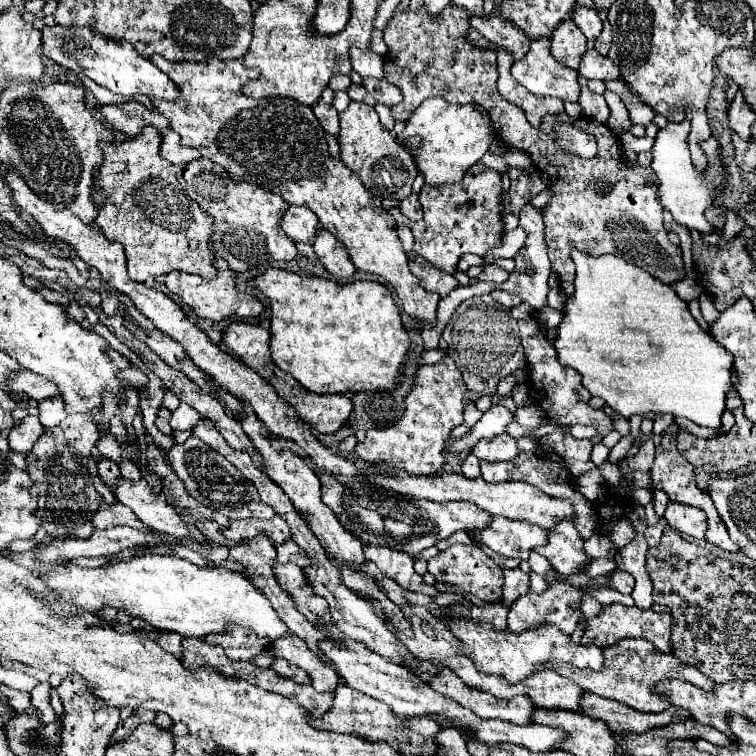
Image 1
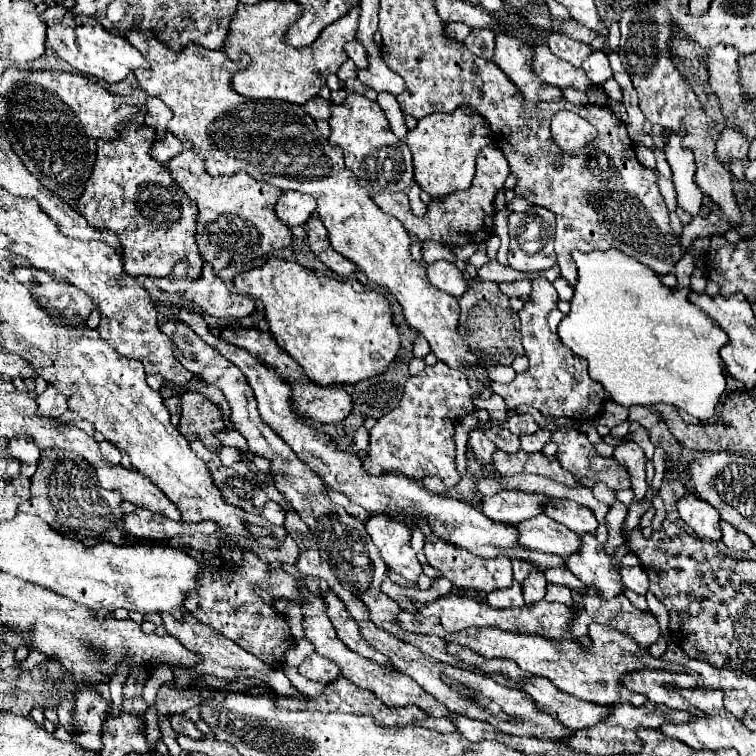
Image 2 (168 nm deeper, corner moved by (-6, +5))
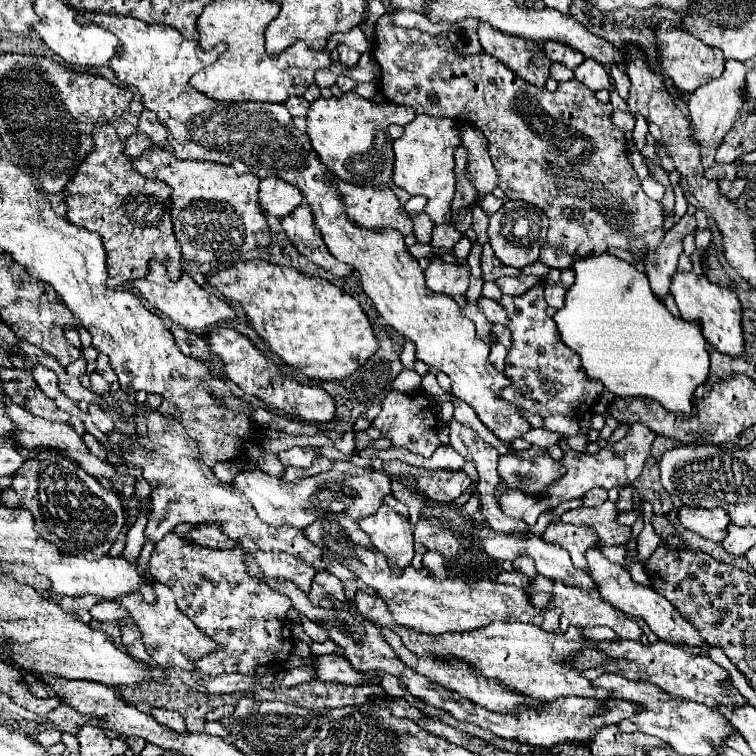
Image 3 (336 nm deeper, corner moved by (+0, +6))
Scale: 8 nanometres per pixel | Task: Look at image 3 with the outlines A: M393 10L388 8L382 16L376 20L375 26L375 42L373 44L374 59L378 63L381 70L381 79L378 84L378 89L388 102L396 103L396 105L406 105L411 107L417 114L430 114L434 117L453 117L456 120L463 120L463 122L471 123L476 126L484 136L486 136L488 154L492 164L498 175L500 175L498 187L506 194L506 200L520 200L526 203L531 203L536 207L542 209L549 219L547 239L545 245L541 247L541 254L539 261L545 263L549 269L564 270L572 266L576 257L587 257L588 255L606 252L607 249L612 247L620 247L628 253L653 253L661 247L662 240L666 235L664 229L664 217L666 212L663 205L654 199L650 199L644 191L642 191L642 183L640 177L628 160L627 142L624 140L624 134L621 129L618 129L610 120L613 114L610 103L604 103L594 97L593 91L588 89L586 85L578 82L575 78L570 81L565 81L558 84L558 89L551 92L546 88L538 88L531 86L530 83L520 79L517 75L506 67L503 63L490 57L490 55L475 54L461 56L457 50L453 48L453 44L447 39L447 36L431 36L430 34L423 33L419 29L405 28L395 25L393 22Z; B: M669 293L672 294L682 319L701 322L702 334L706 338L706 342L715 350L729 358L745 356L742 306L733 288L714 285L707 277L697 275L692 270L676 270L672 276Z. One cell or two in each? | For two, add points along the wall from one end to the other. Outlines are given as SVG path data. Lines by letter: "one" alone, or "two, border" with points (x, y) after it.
A: one
B: one

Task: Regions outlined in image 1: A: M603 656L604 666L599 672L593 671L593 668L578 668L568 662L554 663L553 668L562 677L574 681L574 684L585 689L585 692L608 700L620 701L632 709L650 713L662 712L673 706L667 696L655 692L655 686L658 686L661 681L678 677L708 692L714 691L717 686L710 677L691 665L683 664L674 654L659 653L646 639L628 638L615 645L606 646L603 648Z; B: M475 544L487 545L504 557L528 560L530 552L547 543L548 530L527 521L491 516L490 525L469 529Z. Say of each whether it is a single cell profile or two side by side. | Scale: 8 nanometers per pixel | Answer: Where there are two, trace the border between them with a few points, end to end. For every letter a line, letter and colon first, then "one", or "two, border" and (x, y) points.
A: one
B: one

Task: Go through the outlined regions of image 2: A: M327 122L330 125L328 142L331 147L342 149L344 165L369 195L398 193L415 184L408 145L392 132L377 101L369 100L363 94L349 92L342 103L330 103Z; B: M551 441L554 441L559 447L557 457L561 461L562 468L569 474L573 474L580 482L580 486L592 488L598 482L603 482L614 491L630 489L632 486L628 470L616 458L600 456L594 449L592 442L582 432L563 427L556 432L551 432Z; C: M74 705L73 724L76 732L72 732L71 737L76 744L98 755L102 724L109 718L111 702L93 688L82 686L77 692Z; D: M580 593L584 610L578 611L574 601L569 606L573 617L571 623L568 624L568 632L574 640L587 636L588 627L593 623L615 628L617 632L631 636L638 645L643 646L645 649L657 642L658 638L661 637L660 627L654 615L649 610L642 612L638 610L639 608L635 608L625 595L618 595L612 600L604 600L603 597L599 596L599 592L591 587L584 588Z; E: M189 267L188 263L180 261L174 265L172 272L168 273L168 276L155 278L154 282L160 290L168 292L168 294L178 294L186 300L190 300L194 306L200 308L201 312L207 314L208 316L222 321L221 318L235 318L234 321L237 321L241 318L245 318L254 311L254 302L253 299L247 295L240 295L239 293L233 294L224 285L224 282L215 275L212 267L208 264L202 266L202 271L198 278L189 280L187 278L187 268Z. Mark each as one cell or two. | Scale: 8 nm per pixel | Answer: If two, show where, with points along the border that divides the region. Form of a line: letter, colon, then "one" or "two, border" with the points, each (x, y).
A: one
B: one
C: one
D: one
E: one

